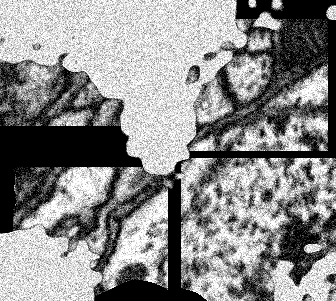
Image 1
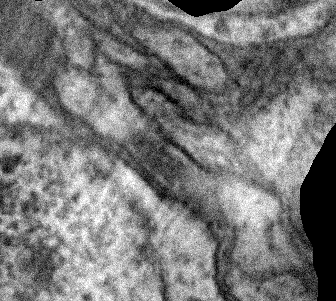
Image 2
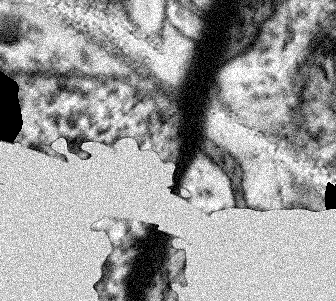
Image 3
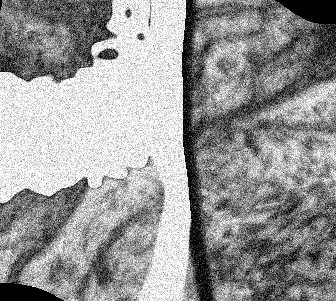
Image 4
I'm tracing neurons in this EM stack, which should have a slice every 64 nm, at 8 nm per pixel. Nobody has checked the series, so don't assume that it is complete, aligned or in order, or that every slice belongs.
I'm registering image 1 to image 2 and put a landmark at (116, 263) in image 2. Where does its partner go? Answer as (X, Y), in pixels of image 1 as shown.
(219, 222)

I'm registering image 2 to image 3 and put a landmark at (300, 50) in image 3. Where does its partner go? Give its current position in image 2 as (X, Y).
(293, 120)

